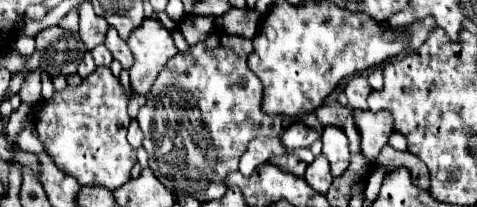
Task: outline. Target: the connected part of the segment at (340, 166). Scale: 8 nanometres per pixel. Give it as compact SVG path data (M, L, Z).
M329 125L329 127L323 129L321 141L323 141L323 155L331 163L331 175L339 177L345 171L345 167L349 165L349 143L347 143L347 137L339 127Z

